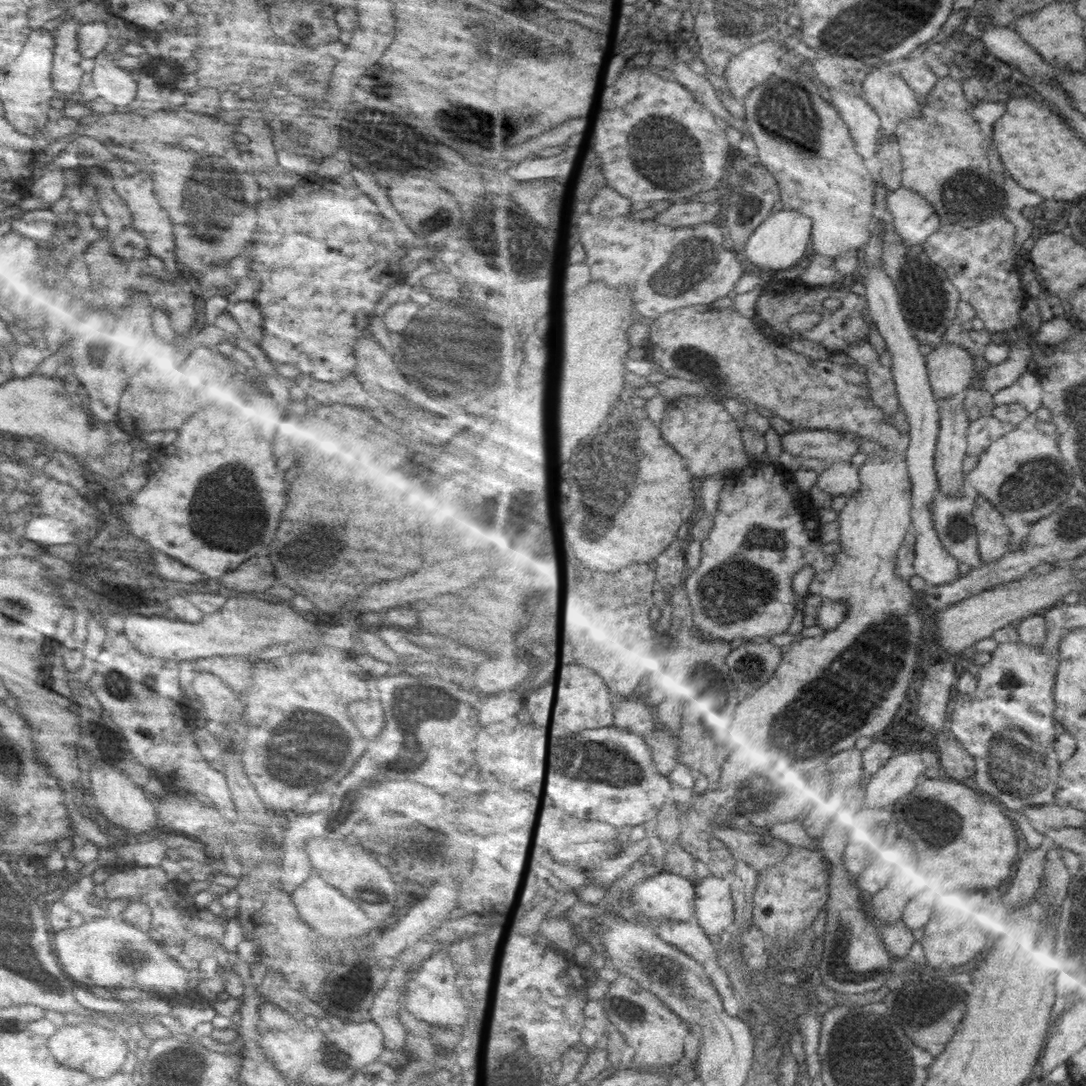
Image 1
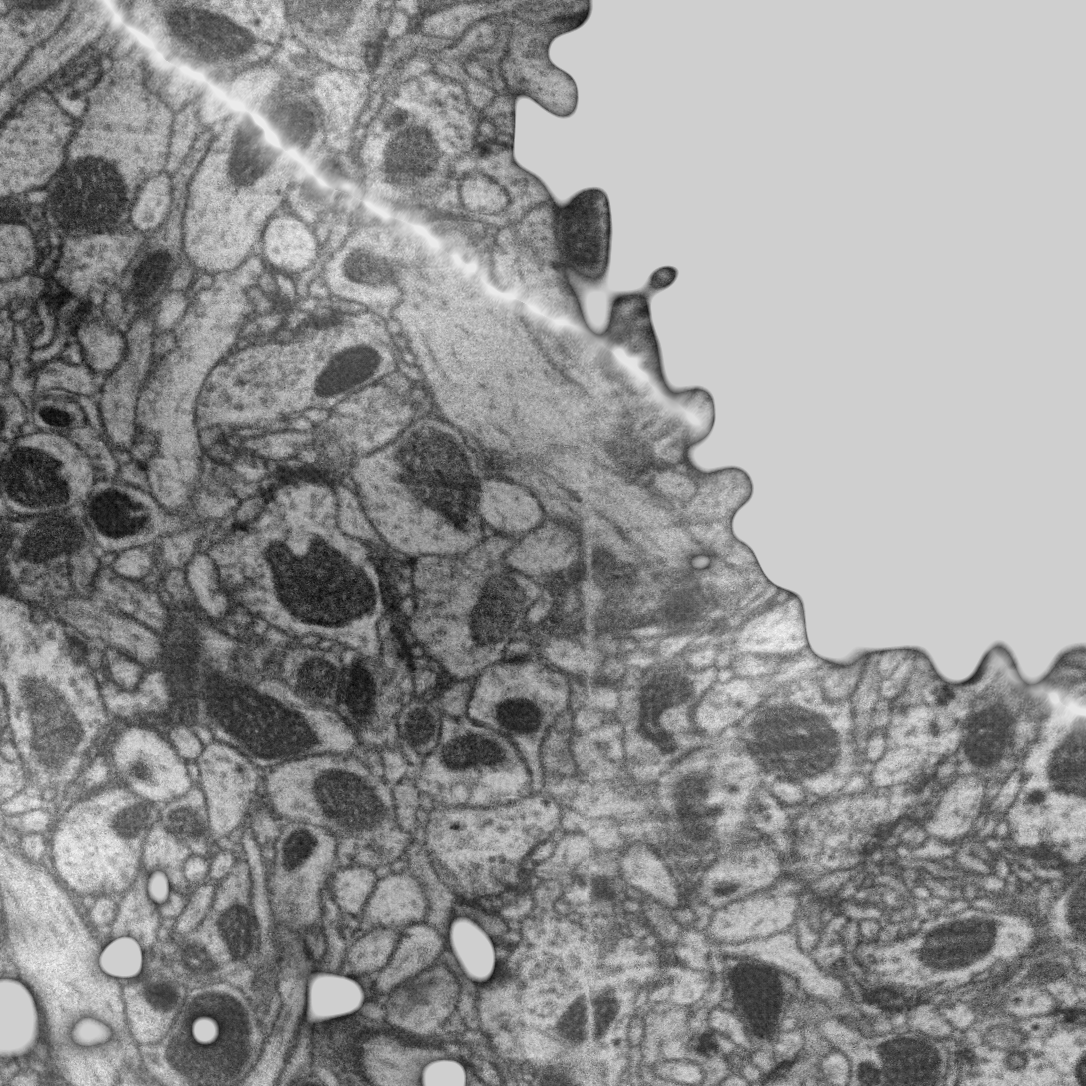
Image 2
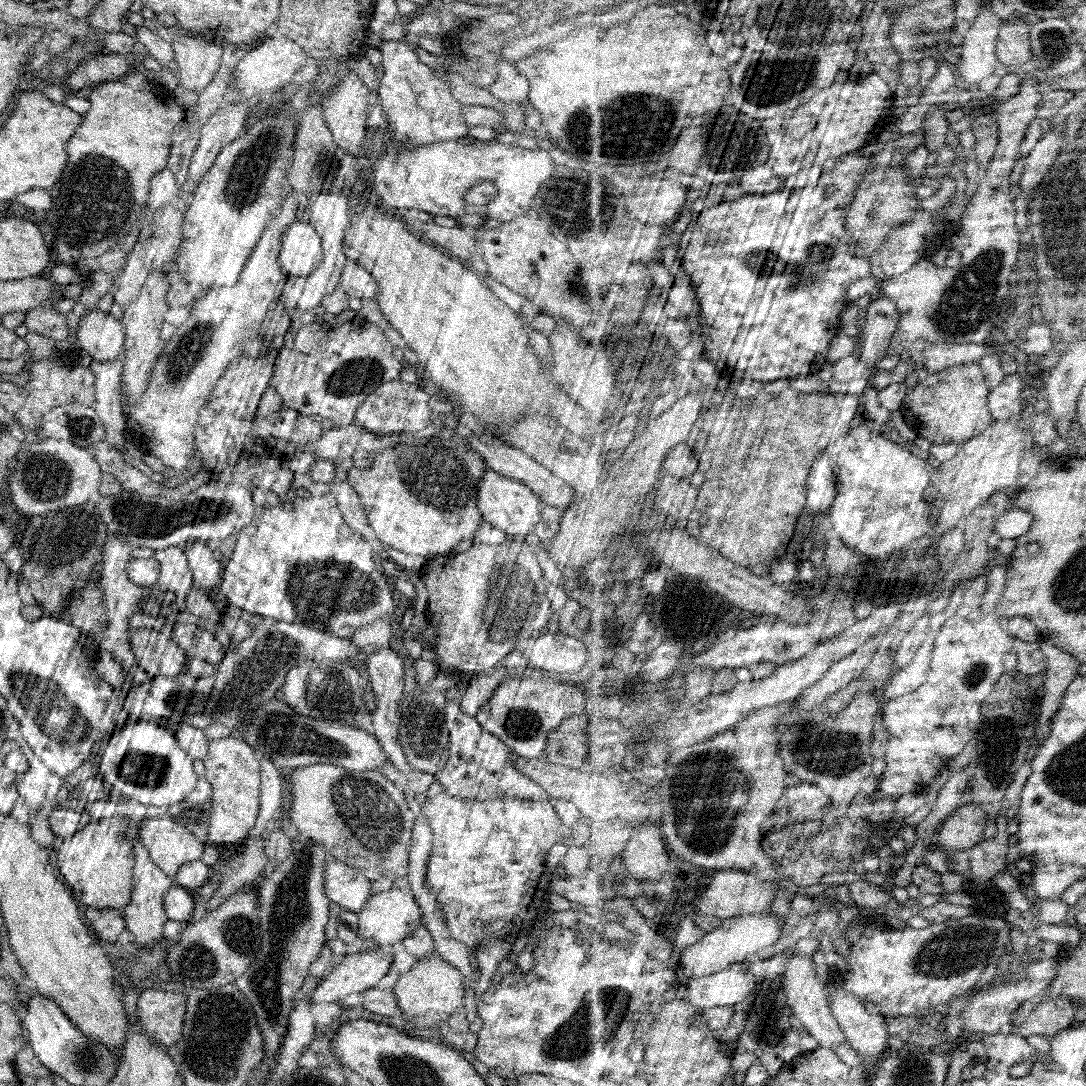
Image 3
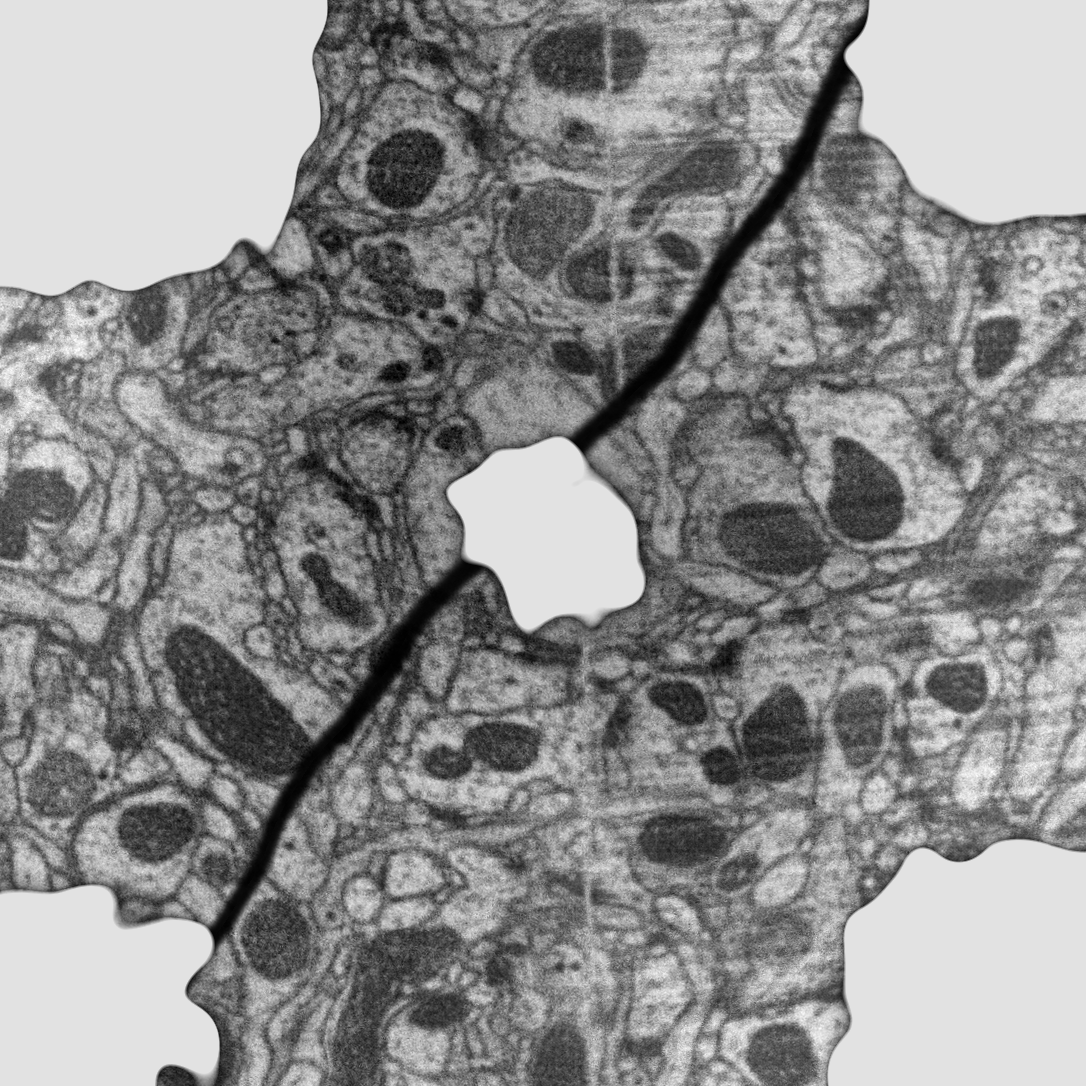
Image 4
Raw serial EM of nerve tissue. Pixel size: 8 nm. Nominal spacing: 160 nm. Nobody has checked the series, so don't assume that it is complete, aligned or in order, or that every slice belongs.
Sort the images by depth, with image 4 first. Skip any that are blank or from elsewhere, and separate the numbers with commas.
4, 1, 2, 3

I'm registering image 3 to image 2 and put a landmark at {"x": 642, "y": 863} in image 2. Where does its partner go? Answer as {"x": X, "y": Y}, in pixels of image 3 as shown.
{"x": 649, "y": 868}

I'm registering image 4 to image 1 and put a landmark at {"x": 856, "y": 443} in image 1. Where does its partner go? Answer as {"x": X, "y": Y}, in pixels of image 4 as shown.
{"x": 221, "y": 455}

